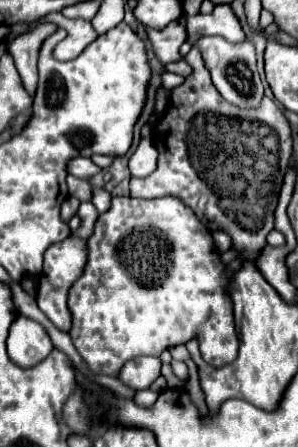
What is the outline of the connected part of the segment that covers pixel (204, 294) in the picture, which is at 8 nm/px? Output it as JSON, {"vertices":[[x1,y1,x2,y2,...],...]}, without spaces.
{"vertices":[[115,196,111,200,111,208,101,214,95,222,93,234,87,238,87,264,85,270,81,274,81,278,77,278,77,282,71,286,69,290,69,298,67,298,67,306,69,312,73,316,73,324,69,330,69,336,79,352,79,356,83,358,83,362,87,364,87,368,93,374,107,374,107,376,115,376,117,370,121,370,121,366,137,356,159,356,165,348,177,346,177,344,185,344,191,338,199,340,199,348,201,348,201,358,213,366,213,368,221,368,225,364,231,364,238,356,239,338,236,332,235,324,233,324,233,308,231,308,231,300,225,294,225,288,229,284,231,276,225,274,223,264,219,260,219,254,213,250,213,238,211,232,207,230,207,226,203,226,197,216,193,214,191,208,187,208,183,202,179,202,177,198,155,198,155,200,137,200,131,196]]}

